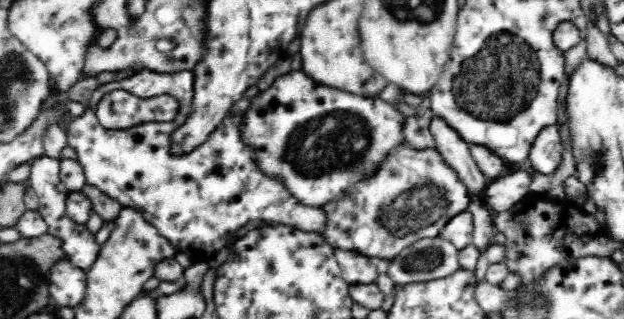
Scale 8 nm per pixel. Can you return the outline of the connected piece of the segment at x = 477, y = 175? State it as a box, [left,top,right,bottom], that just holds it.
[430,116,490,200]

